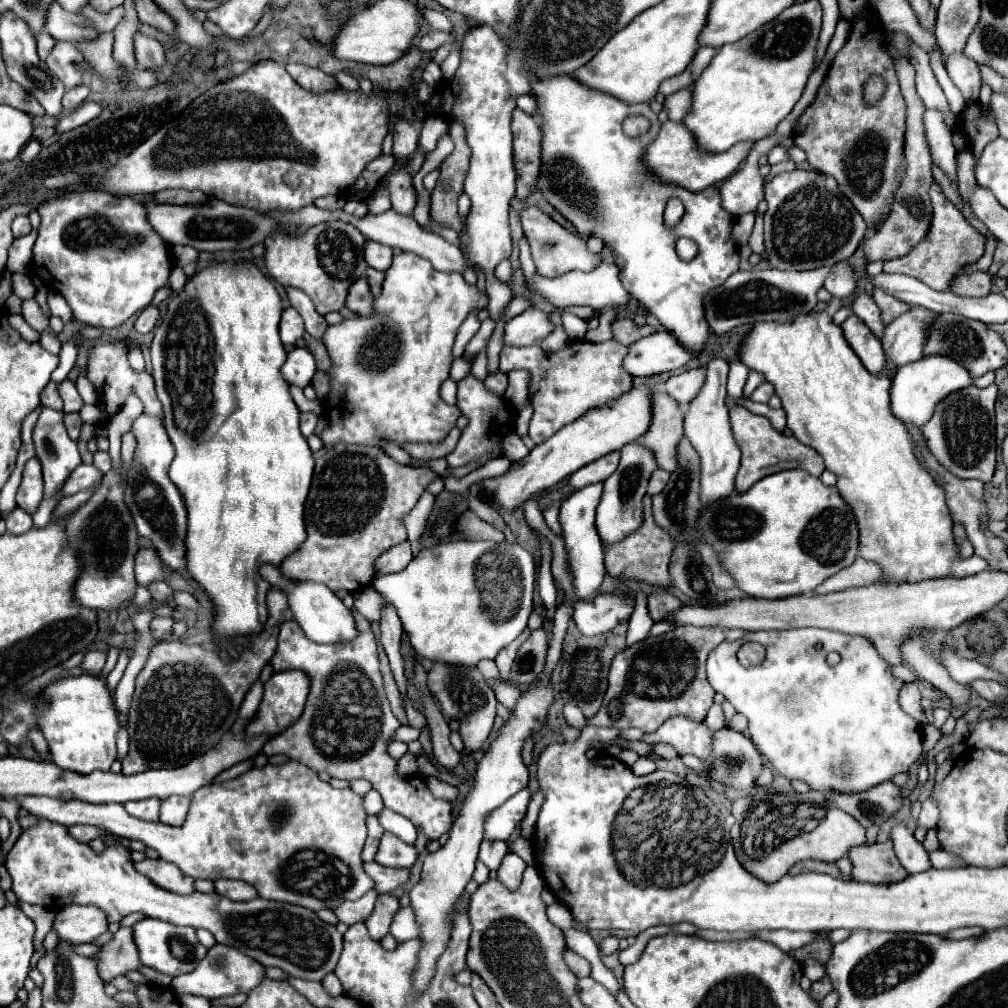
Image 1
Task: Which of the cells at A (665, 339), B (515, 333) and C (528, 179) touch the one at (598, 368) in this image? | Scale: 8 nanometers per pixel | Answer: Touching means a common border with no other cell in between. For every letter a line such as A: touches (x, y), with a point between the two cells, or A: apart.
A: touches (622, 364)
B: touches (522, 346)
C: apart

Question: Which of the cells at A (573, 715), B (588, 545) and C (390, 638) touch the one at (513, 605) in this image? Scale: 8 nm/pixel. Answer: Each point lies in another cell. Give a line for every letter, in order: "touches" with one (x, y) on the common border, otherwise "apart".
A: apart
B: apart
C: touches (397, 613)

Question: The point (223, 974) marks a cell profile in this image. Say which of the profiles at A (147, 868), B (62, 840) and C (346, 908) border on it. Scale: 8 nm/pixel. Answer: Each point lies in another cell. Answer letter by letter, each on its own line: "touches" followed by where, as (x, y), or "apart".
A: apart
B: touches (243, 953)
C: apart

